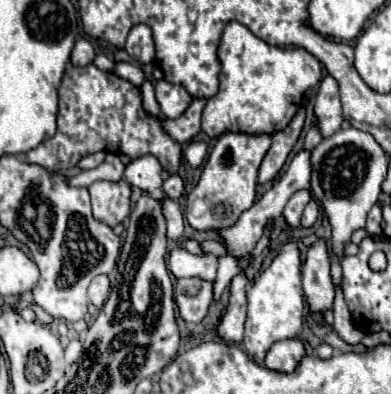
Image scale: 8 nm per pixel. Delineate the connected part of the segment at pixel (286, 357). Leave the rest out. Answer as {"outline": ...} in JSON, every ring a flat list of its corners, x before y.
{"outline":[[299,339,277,341,265,357,265,367,281,373,293,373,305,355,305,345]]}

